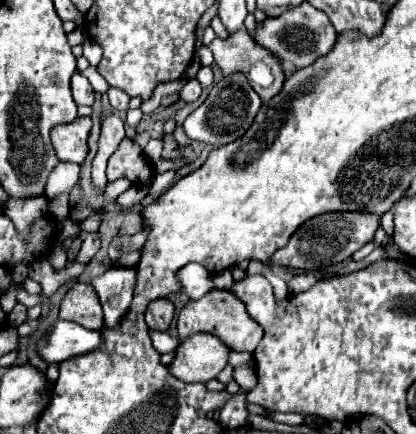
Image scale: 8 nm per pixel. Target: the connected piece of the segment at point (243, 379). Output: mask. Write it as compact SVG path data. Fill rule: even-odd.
M246 366L234 368L234 380L236 380L246 392L250 392L252 388L256 388L256 374L254 374L250 368L246 368Z

